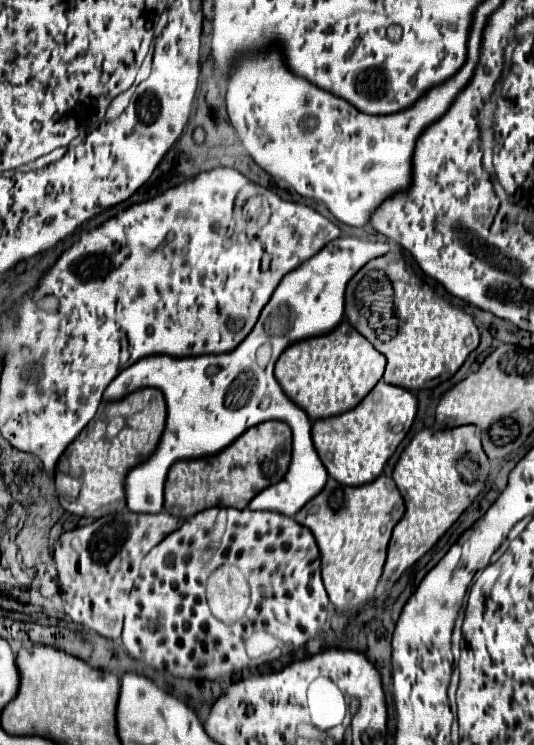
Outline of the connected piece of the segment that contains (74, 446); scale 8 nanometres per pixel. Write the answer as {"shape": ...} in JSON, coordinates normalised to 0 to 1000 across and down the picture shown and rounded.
{"shape":[[[290,521],[253,523],[215,540],[189,540],[178,561],[155,580],[129,596],[103,626],[103,655],[110,677],[140,693],[185,695],[204,687],[234,682],[234,639],[238,634],[272,620],[298,596],[309,574],[313,545],[309,534]]]}

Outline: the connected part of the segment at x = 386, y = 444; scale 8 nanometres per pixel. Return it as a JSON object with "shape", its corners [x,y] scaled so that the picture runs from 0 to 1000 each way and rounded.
{"shape":[[[713,510],[657,553],[590,564],[582,585],[612,636],[646,652],[680,652],[699,647],[766,580],[777,553],[781,534],[766,523]]]}

